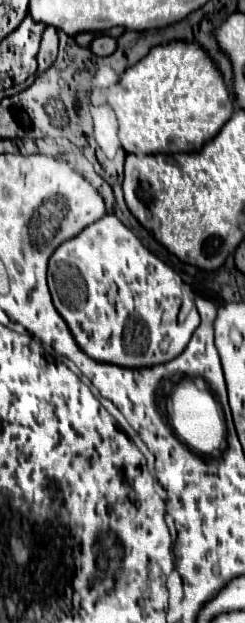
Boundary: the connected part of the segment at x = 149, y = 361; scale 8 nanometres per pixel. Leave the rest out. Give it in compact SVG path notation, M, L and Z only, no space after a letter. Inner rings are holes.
M107 214L101 220L87 226L79 236L63 242L49 262L49 288L53 296L53 304L57 312L65 318L75 342L79 348L93 360L115 364L123 368L149 368L164 364L183 352L200 320L194 320L194 328L185 328L178 321L179 310L183 304L182 286L184 281L177 272L157 256L145 248L139 238L115 214ZM111 284L117 284L117 300L115 306L107 304L107 290Z

